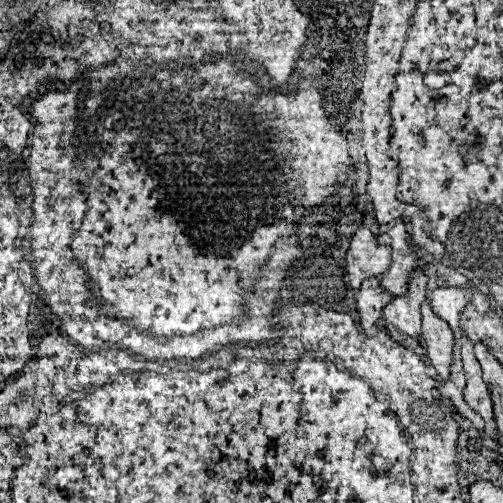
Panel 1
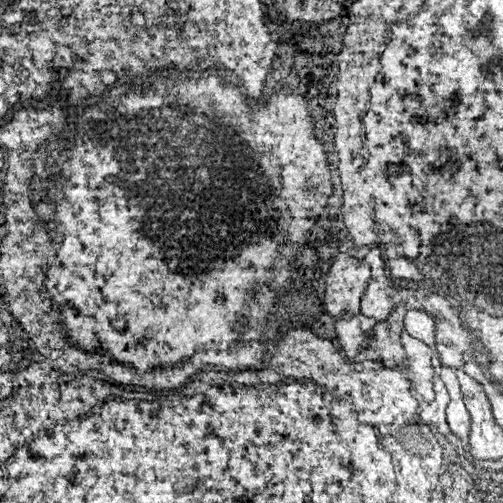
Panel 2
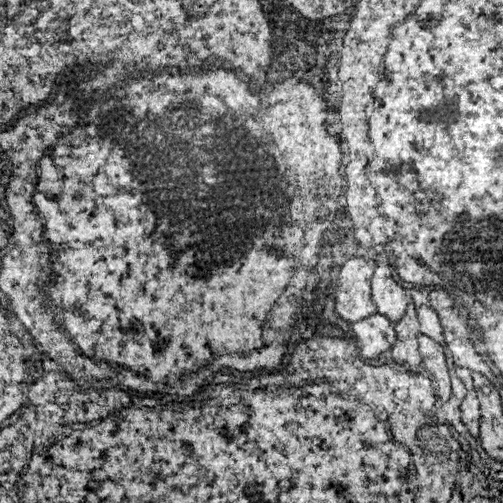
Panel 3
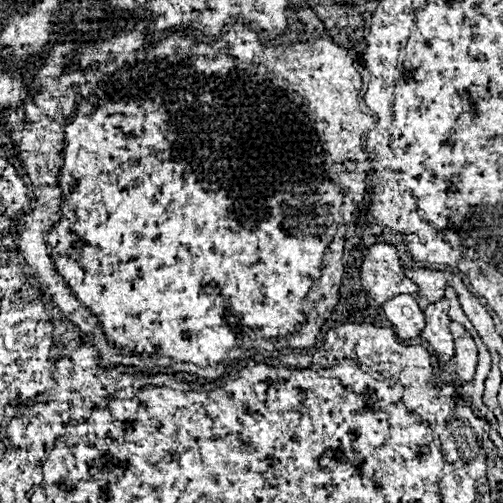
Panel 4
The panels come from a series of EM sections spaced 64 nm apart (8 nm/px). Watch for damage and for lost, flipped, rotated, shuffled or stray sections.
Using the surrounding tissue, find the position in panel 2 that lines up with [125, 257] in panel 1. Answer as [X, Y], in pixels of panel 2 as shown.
[103, 284]

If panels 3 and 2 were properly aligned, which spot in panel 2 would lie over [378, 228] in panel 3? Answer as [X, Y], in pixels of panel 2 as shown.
[370, 230]

